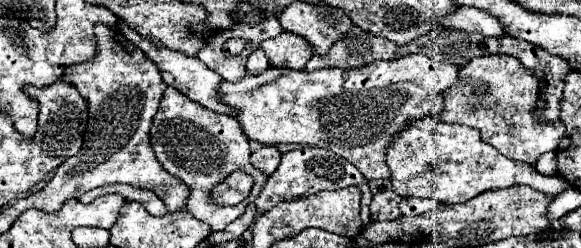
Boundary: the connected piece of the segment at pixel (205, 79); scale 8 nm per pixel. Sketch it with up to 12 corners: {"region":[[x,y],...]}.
{"region":[[118,22],[124,34],[158,66],[162,80],[190,100],[232,114],[218,86],[222,76],[194,56],[152,44]]}

